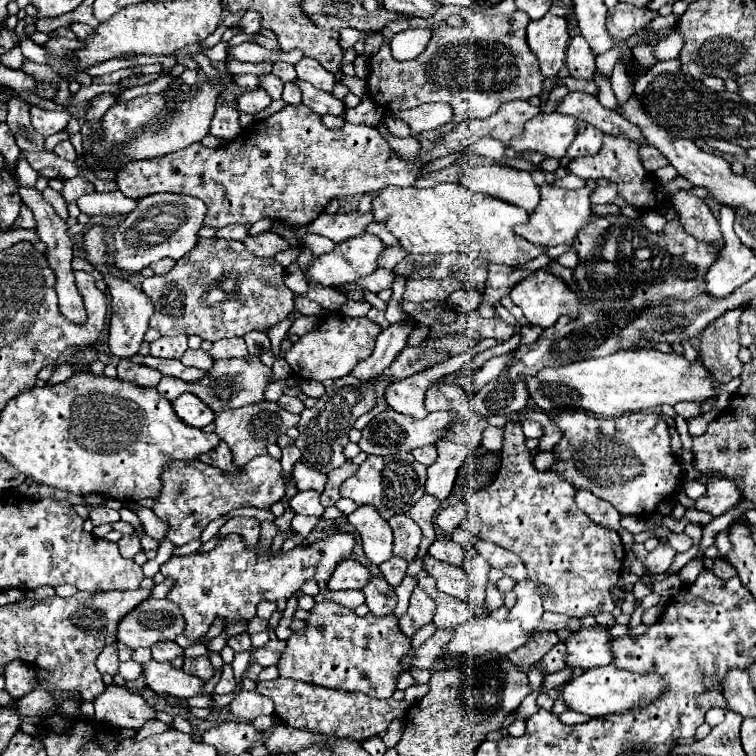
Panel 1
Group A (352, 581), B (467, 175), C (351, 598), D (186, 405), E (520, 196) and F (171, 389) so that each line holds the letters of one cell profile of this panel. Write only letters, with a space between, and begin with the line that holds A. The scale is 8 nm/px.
A
B E
C
D
F

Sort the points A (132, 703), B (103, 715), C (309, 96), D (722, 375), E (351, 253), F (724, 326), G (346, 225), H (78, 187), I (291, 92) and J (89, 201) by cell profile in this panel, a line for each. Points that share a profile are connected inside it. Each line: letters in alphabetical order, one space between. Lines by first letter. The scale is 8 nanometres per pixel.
A B
C
D F
E
G
H
I
J

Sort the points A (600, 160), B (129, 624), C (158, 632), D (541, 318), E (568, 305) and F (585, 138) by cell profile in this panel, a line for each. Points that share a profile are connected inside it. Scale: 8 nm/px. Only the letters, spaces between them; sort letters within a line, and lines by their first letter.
A
B C
D E
F

